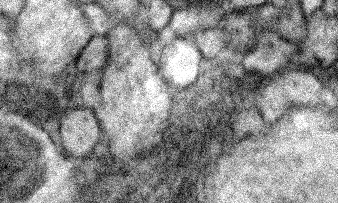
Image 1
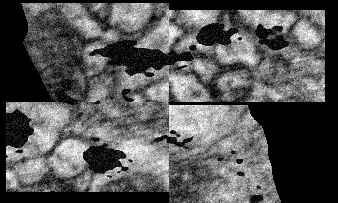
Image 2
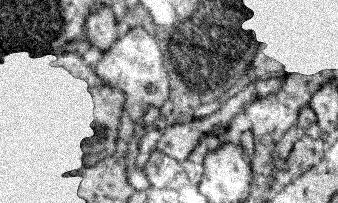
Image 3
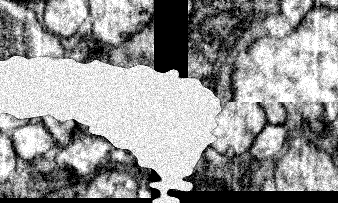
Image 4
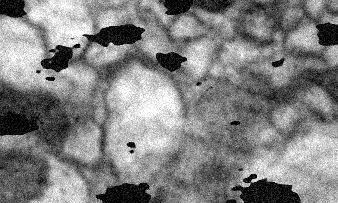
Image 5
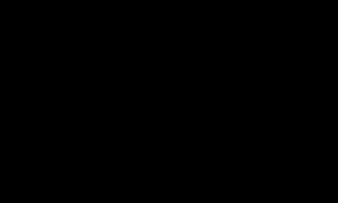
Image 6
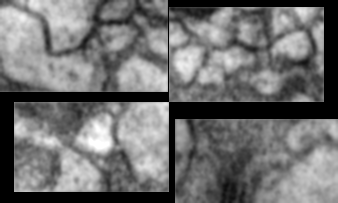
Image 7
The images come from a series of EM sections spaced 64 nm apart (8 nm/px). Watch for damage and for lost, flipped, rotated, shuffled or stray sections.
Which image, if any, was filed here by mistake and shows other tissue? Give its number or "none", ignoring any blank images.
3

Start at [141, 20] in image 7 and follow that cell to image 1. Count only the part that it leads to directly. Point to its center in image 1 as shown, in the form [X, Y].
[123, 6]

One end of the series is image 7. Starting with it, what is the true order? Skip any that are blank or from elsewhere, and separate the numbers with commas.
7, 5, 4, 1, 2

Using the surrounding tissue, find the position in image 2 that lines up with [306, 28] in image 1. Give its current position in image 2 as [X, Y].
[196, 23]

